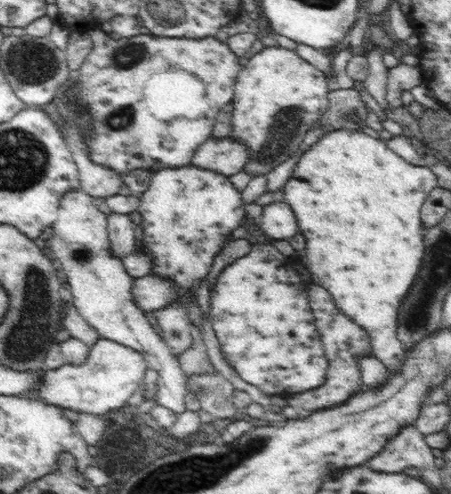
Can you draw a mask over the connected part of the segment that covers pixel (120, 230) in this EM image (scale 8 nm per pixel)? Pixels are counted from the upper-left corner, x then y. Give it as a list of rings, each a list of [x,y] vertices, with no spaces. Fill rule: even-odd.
[[[111,213],[107,216],[110,249],[122,260],[134,251],[136,245],[136,224],[129,214]]]

